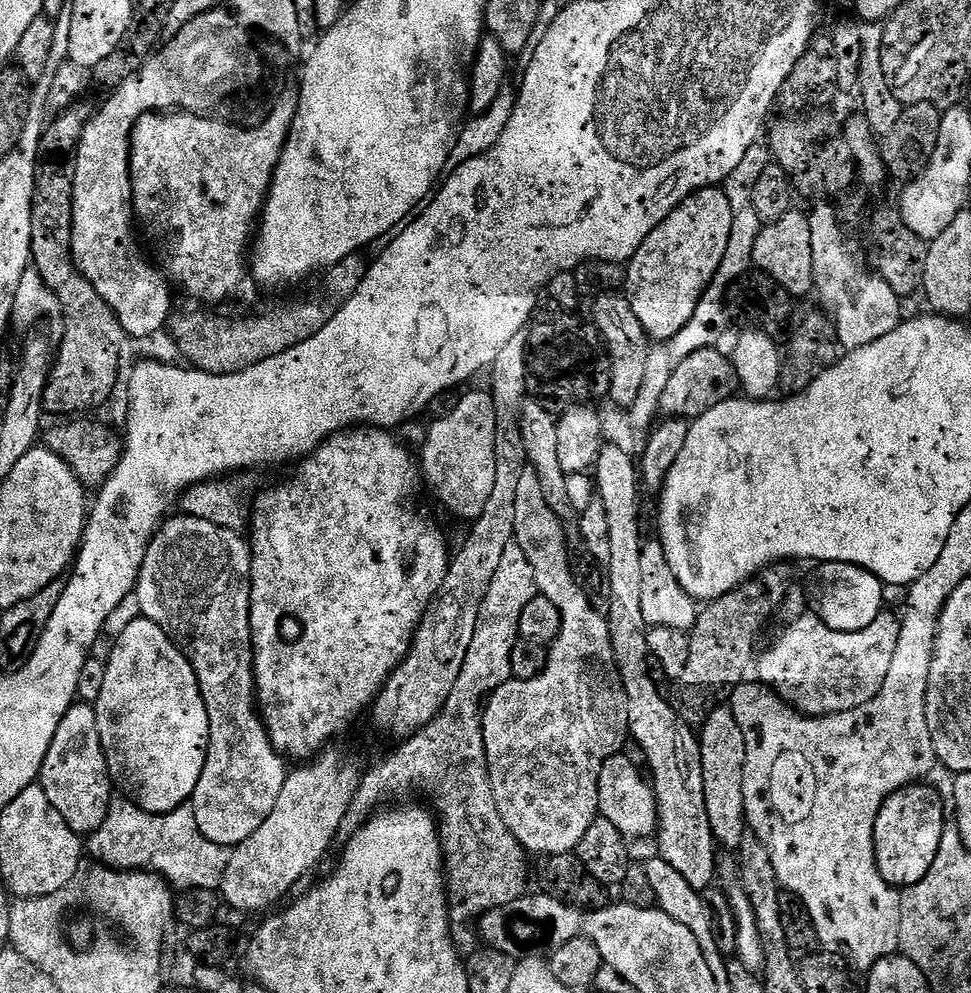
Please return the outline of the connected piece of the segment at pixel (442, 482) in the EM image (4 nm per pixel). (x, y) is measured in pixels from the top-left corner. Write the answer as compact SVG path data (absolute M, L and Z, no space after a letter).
M487 391L482 392L468 392L448 413L445 414L441 420L436 420L428 428L428 437L424 440L424 464L422 460L422 476L426 481L427 487L433 488L437 491L437 498L439 503L448 506L453 513L458 513L462 516L472 516L472 518L479 517L481 509L490 498L492 489L494 488L495 482L495 426L496 426L496 414L492 405L492 397Z

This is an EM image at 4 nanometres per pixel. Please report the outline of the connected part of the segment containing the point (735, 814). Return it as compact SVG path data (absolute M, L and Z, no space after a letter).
M713 707L698 736L703 762L704 805L713 831L740 834L746 830L744 815L744 735L734 719L731 707Z

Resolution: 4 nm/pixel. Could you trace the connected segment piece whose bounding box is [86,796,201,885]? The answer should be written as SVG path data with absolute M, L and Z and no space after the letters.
M115 797L108 805L106 818L96 832L89 835L86 842L87 853L102 862L101 865L113 868L130 869L132 867L132 848L144 848L144 860L140 867L163 876L166 881L177 885L180 878L188 876L188 868L194 862L194 844L200 842L201 833L197 830L195 818L188 818L182 813L174 818L162 820L148 818L147 811L142 811L127 797Z

